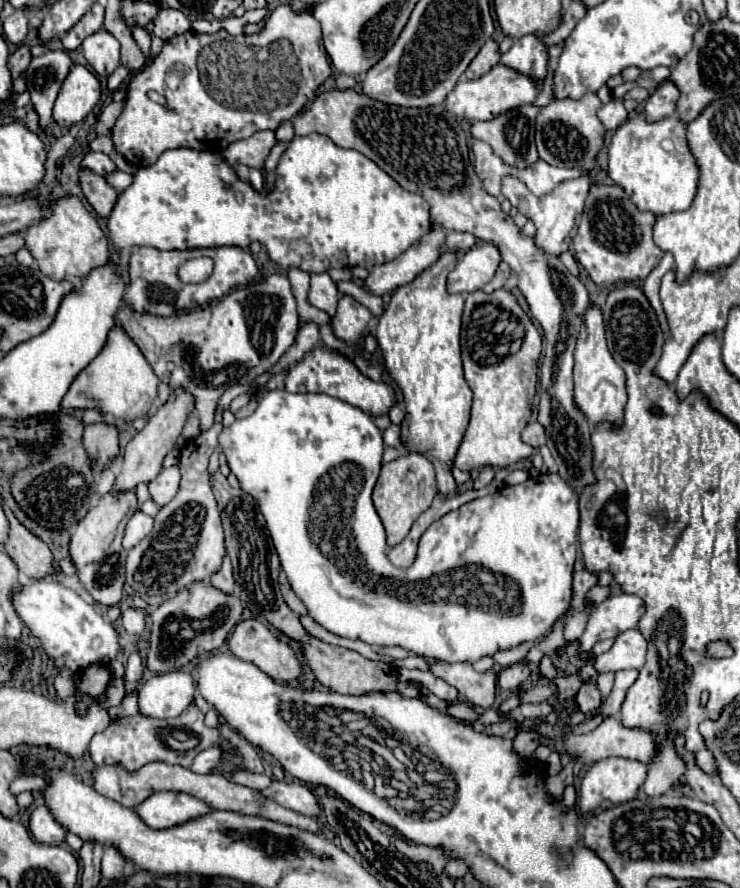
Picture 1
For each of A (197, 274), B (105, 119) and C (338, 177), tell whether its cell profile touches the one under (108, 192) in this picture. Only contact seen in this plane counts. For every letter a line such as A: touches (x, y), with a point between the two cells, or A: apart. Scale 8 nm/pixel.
A: apart
B: apart
C: touches (114, 206)

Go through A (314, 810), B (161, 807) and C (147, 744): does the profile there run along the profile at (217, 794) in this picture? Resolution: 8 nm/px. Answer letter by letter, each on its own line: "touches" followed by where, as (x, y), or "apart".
A: touches (287, 807)
B: touches (175, 792)
C: touches (143, 765)

